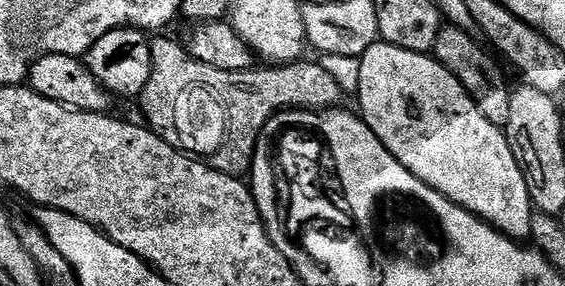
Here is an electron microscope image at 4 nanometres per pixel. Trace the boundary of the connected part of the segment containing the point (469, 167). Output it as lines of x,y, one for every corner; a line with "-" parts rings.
383,41
370,45
370,49
366,49
366,53
359,56
359,61
361,63
361,83
358,92
358,99
360,99
358,111
365,125
375,133
378,141
382,141
382,145
386,145
388,152
403,167
410,169
410,173
414,173
414,177
418,177
418,181
428,185
432,193
445,195
453,203
451,205
453,208
464,207
471,215
478,216
479,219
484,220
484,222
502,232
503,235
507,235
510,239
517,241
527,240
532,233
534,208
532,206
532,198
530,197
530,189
526,185
526,177
514,157
512,146
508,144
507,134
498,125
486,121
486,116
482,114
482,109
478,109
478,105
472,100
470,93
466,93
466,89
458,81
458,77
454,77
454,73
450,73
450,69
446,69
431,54
423,55
422,53
414,53
406,49
398,49
394,45

